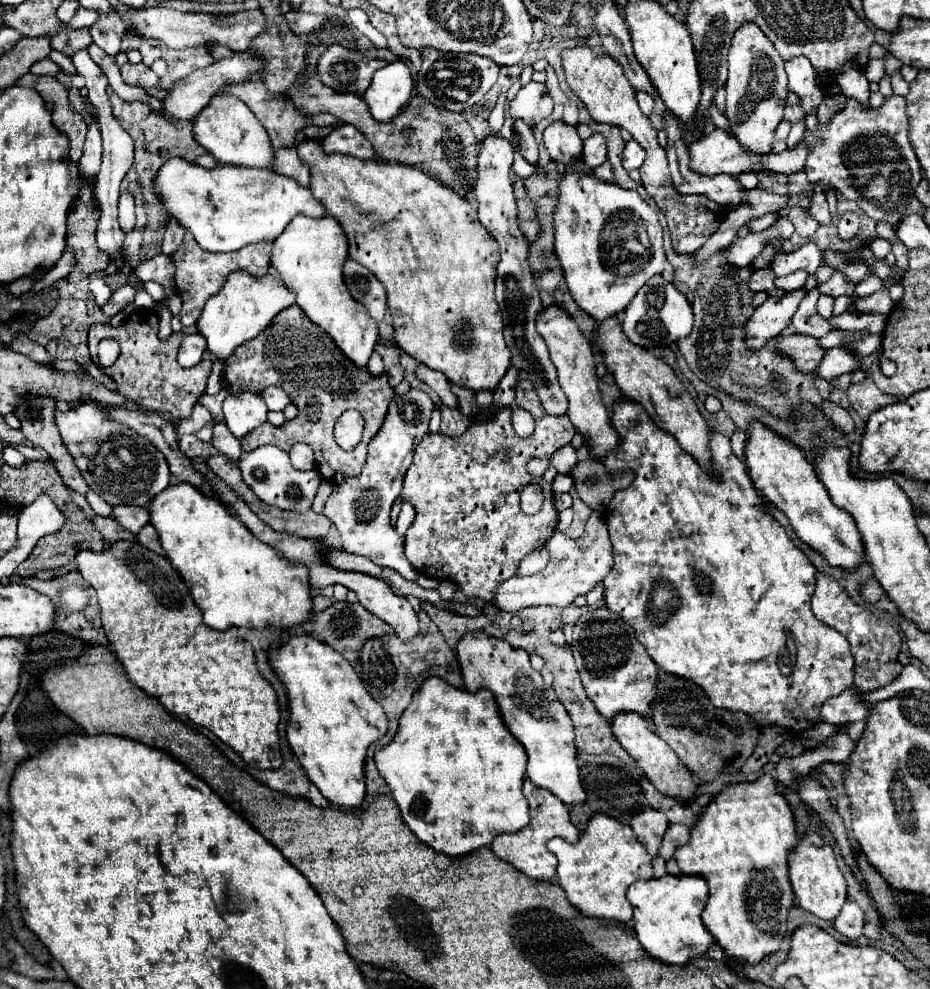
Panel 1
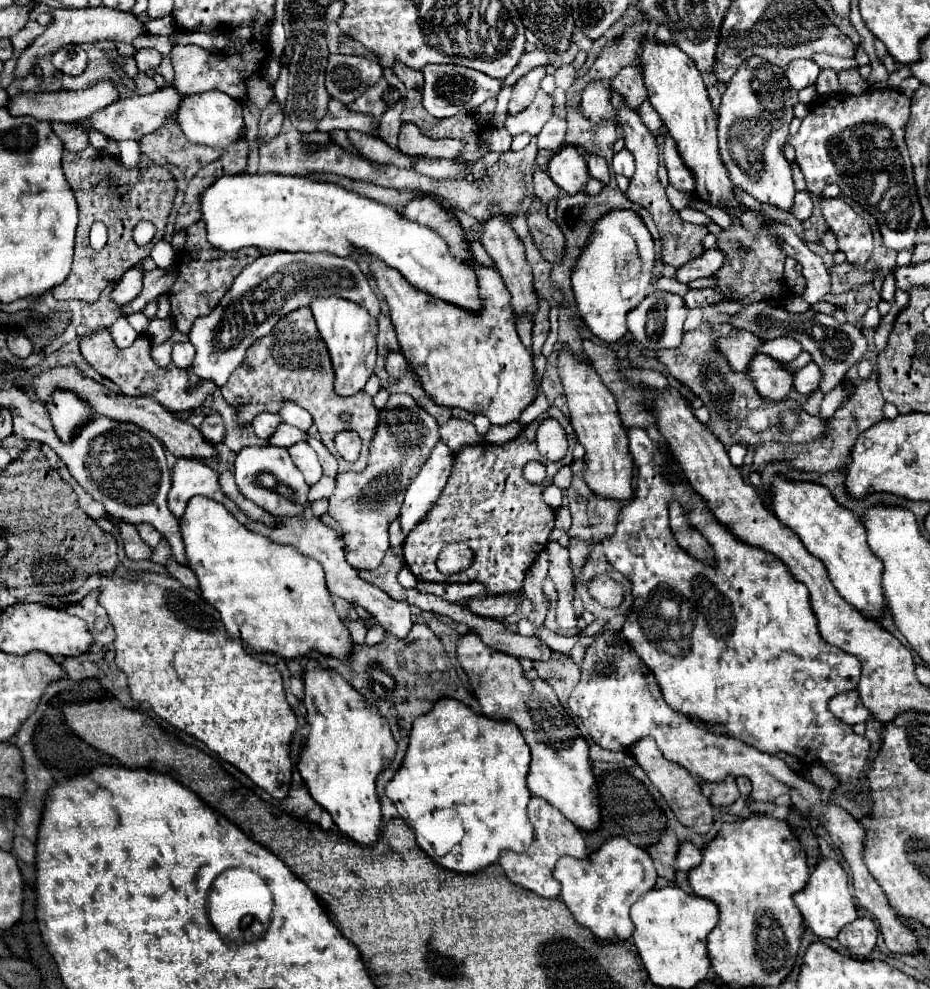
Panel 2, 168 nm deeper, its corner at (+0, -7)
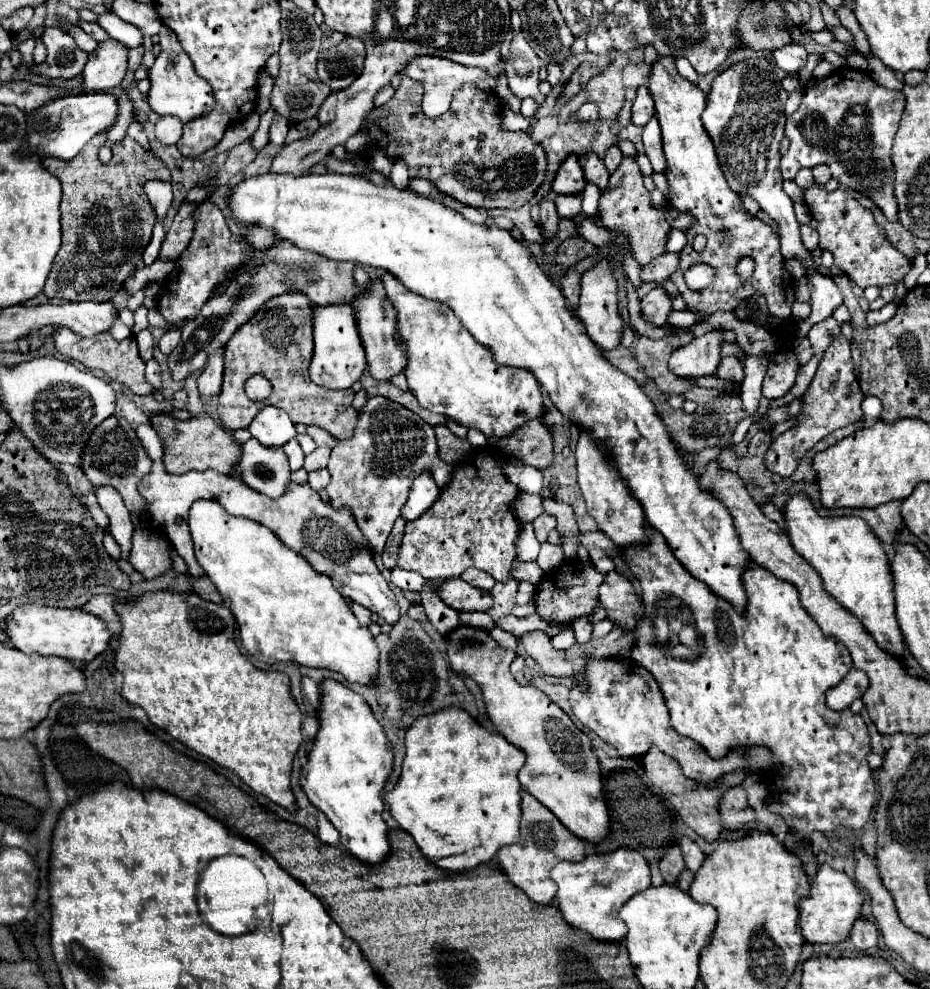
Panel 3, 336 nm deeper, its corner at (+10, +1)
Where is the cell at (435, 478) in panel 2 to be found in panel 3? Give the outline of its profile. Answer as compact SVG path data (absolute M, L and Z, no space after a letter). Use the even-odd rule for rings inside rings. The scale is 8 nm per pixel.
M424 474L418 476L410 488L410 498L406 506L402 508L402 518L414 520L422 516L438 500L438 496L440 496L440 490L432 480L432 476L424 476Z

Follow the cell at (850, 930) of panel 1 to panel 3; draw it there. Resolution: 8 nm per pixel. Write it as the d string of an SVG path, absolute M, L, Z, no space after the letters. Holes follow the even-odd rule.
M860 918L860 920L854 924L854 928L852 928L850 942L852 942L858 950L874 948L874 946L878 944L878 928L876 928L876 924Z

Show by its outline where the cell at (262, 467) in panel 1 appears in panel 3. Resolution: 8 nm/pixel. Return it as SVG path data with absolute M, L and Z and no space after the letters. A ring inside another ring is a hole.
M256 438L242 444L242 458L234 474L256 492L270 498L284 494L290 482L290 466L284 450L264 446Z

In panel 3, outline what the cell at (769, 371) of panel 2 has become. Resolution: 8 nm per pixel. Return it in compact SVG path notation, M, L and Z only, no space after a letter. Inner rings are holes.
M734 356L722 358L714 376L722 380L730 380L730 382L742 382L744 380L744 362L738 362Z

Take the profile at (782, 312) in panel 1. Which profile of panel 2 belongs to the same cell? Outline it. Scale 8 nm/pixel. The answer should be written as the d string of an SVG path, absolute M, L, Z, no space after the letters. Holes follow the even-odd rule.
M734 328L726 338L718 338L716 342L718 350L726 356L730 366L738 372L748 368L750 360L758 354L762 344L764 344L762 338L754 338L754 334L738 330L738 328Z

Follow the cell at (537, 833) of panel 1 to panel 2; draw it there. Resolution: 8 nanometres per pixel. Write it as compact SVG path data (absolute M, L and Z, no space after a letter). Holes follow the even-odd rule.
M538 796L530 798L528 818L530 818L530 824L534 826L534 842L532 842L530 850L524 854L504 850L498 858L498 862L514 884L528 888L528 890L540 894L542 898L556 898L560 894L560 882L552 876L554 864L564 854L574 856L574 858L586 858L588 852L586 852L586 844L584 844L584 834L566 816L562 816L562 812L558 812L552 804L548 804L546 800L542 800Z

